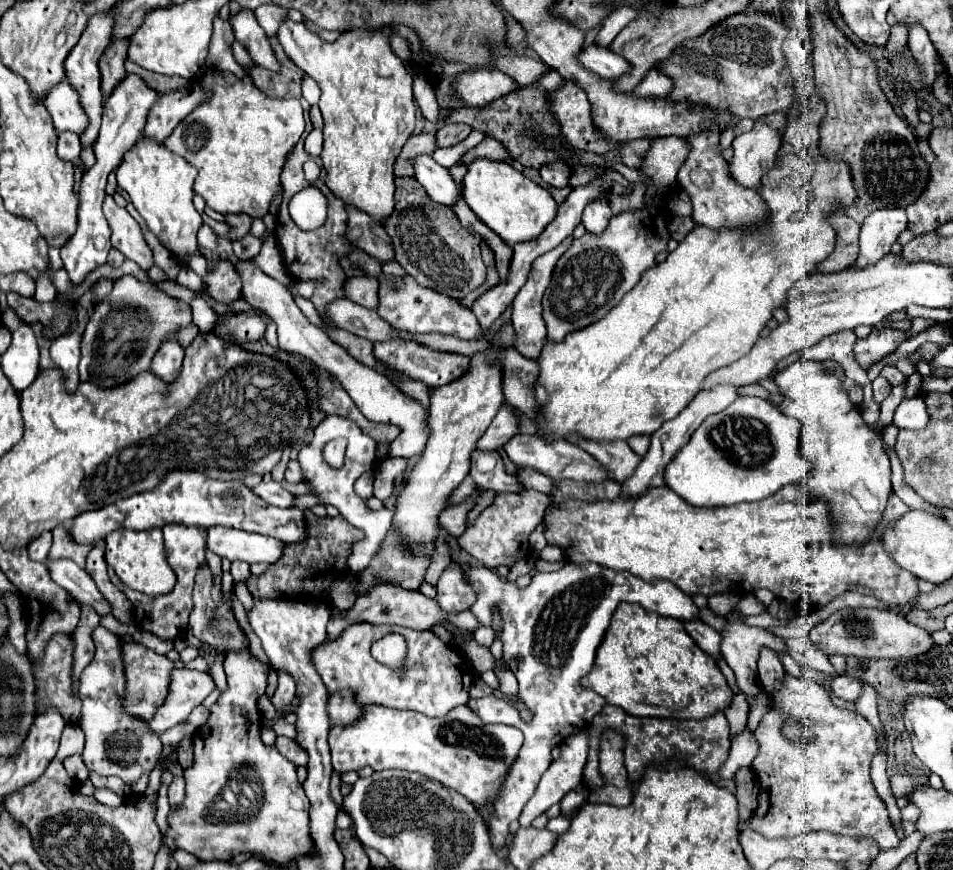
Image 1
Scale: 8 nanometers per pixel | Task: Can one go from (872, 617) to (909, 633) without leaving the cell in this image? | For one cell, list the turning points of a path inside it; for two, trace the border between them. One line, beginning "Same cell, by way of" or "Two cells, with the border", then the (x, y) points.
Same cell, by way of (889, 630)

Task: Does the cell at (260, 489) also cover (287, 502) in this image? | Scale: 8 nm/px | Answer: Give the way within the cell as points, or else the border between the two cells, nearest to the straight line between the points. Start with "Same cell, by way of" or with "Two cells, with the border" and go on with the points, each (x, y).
Same cell, by way of (275, 499)

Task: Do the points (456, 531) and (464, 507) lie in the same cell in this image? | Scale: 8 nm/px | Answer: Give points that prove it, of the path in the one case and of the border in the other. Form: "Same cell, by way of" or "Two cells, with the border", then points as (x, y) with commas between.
Same cell, by way of (458, 520)

